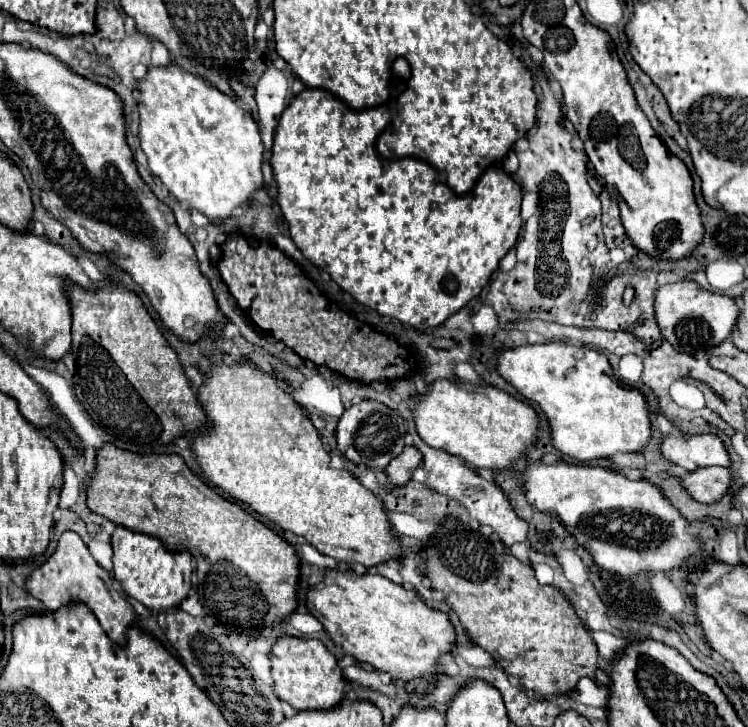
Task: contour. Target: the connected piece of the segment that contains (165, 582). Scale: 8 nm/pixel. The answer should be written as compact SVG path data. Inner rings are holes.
M116 528L116 532L112 534L112 548L114 578L130 598L144 604L150 612L174 610L188 596L192 576L192 556L188 552L172 554L164 550L164 546L156 538L148 538L148 534L132 532L128 528Z

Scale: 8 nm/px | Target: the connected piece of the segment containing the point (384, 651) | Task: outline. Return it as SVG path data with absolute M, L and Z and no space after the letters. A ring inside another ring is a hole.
M326 570L322 582L308 592L308 610L316 616L330 638L342 646L344 654L356 658L358 662L370 664L378 672L390 674L392 680L404 682L426 682L436 684L438 680L438 660L442 654L452 654L456 648L456 630L444 612L430 608L416 592L408 592L402 586L390 582L380 574L356 574L356 572L332 572Z

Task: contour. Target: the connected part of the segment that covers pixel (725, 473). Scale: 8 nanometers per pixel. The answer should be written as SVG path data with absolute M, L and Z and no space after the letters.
M708 466L680 476L682 488L698 502L712 504L716 502L732 484L732 472L720 466Z

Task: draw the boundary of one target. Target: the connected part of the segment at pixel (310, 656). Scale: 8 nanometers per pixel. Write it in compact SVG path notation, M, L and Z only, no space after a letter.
M282 636L270 654L274 692L280 700L288 702L294 710L328 710L344 700L344 674L336 658L320 640L304 640Z

